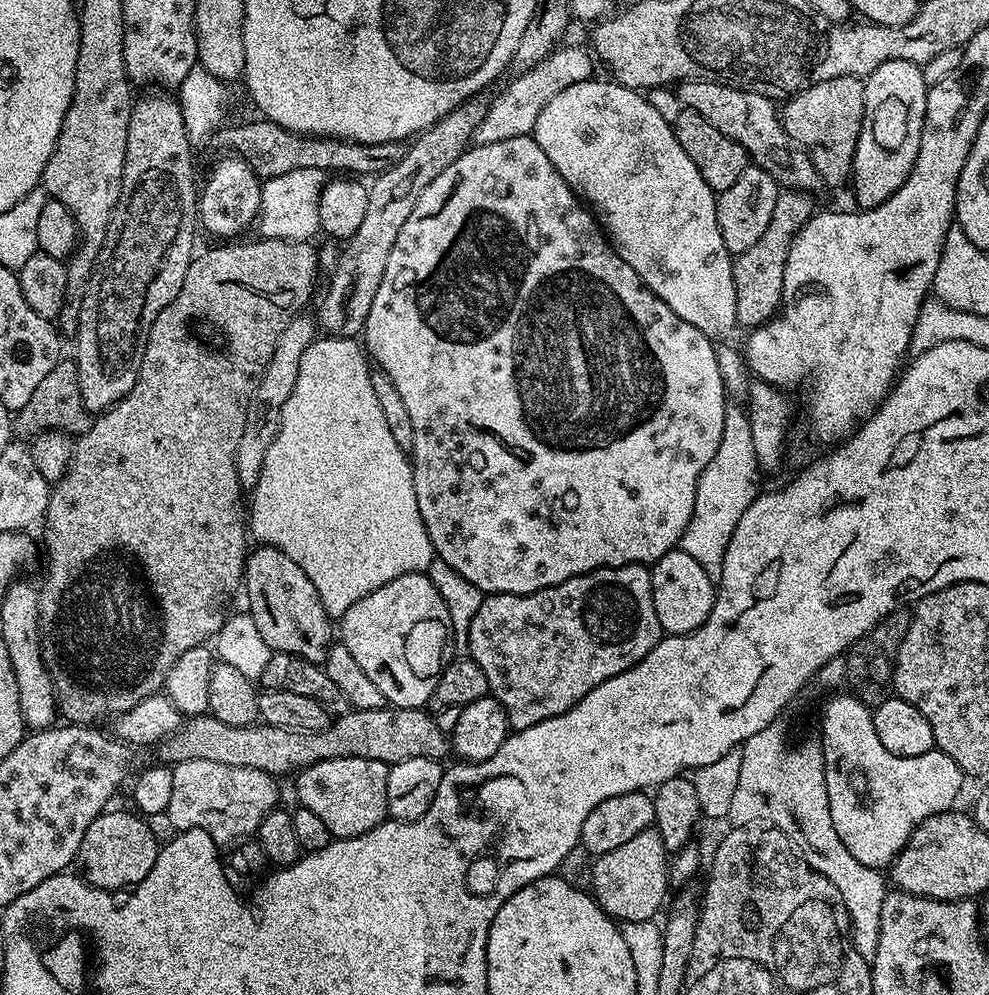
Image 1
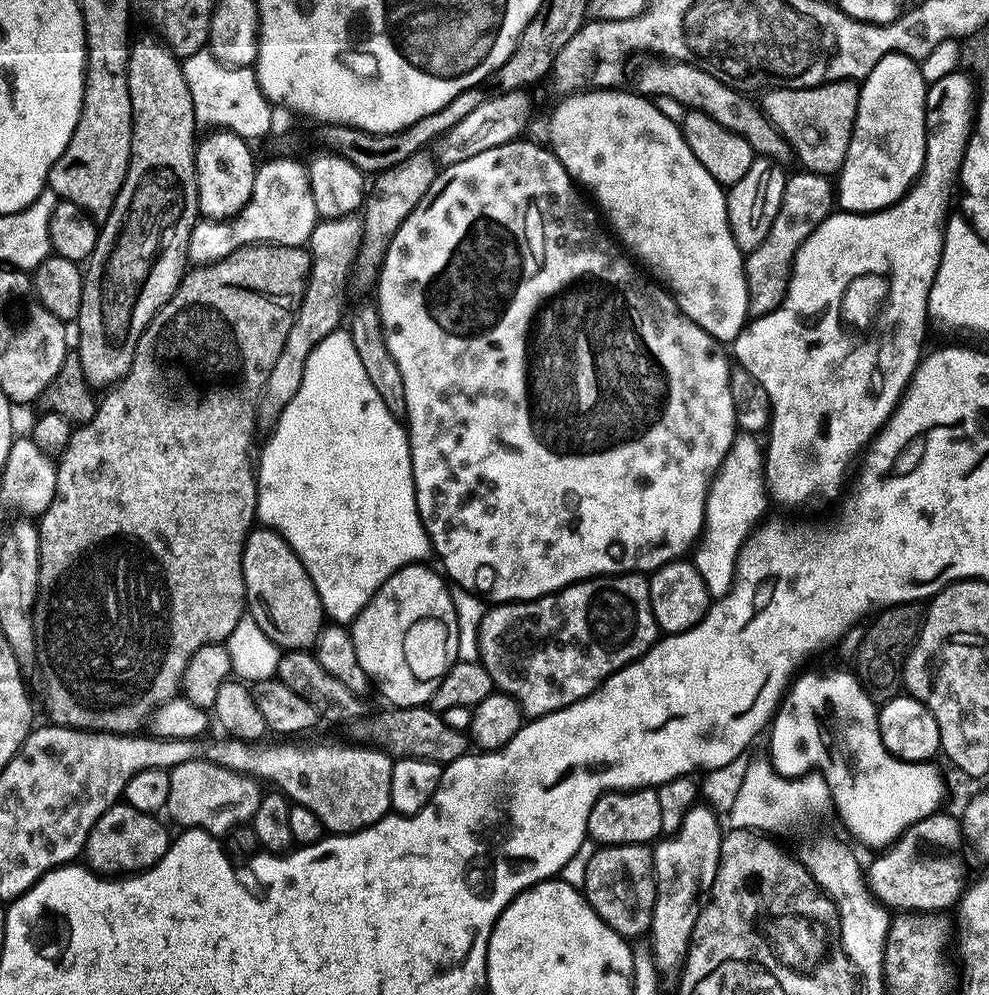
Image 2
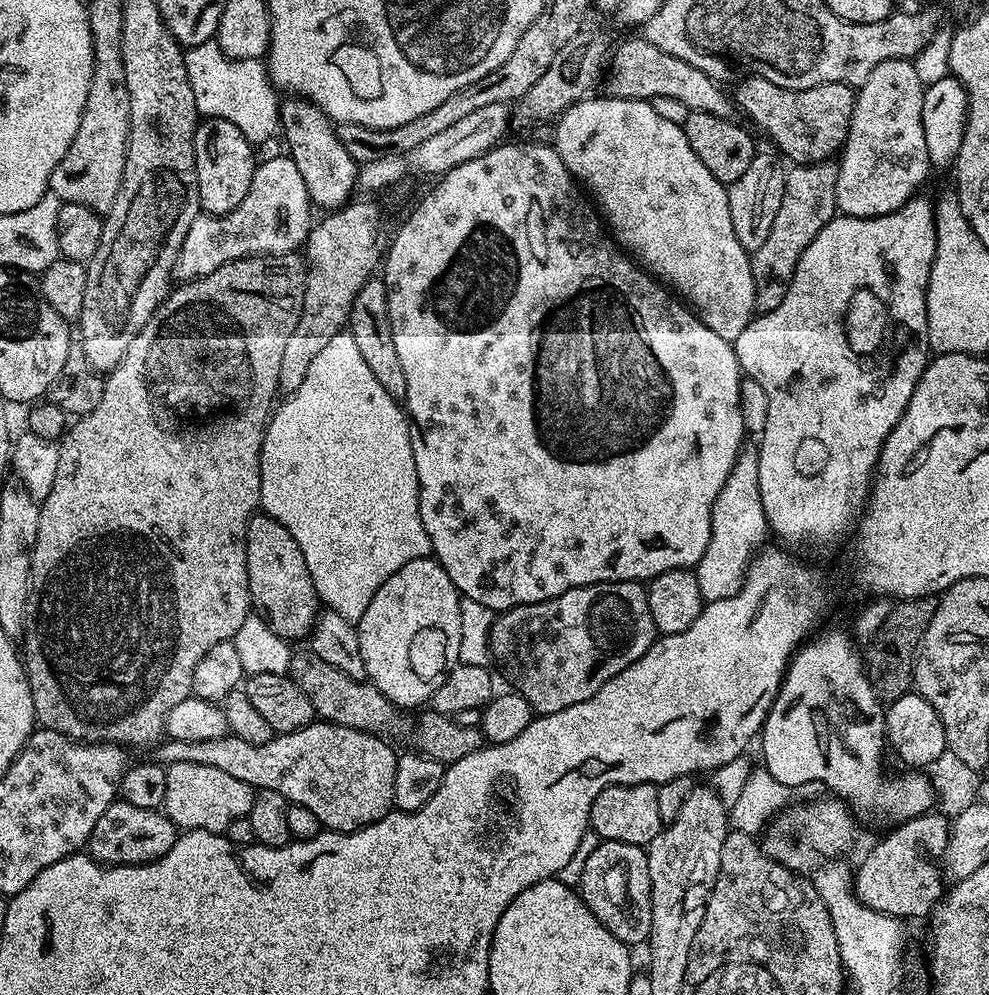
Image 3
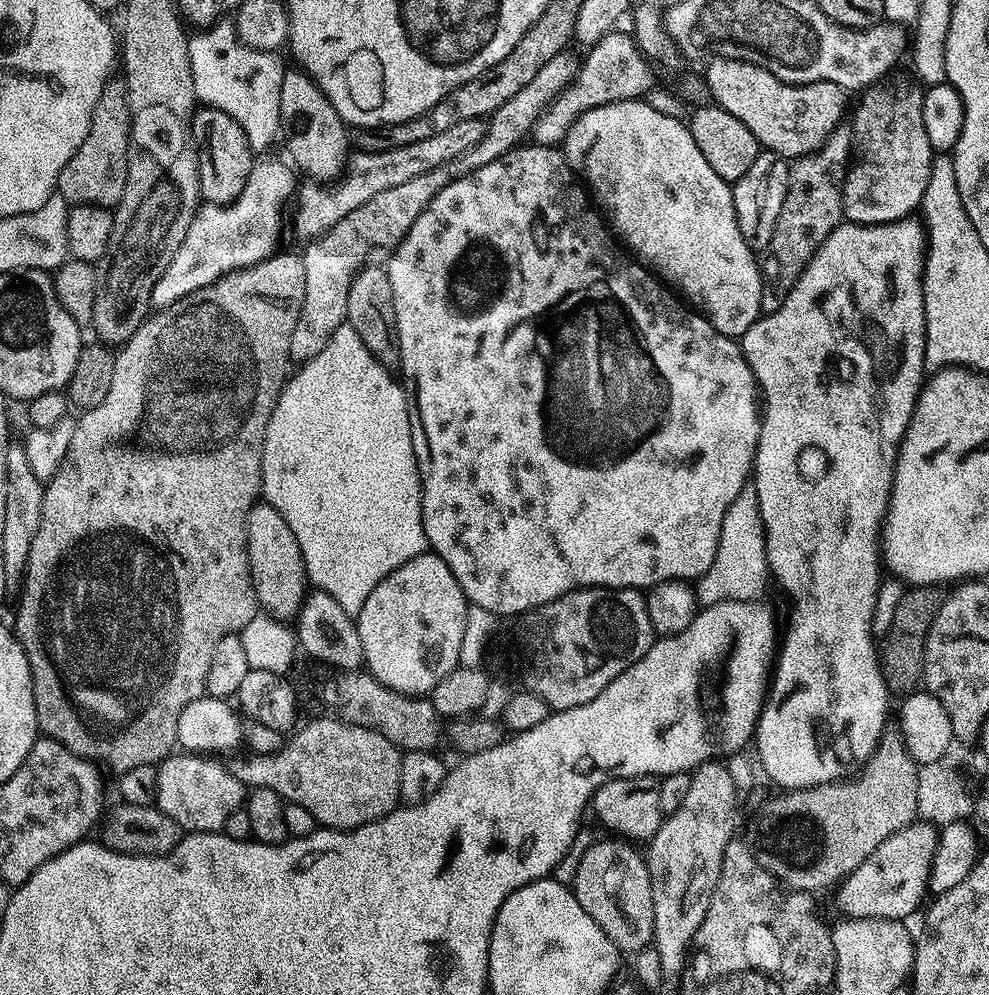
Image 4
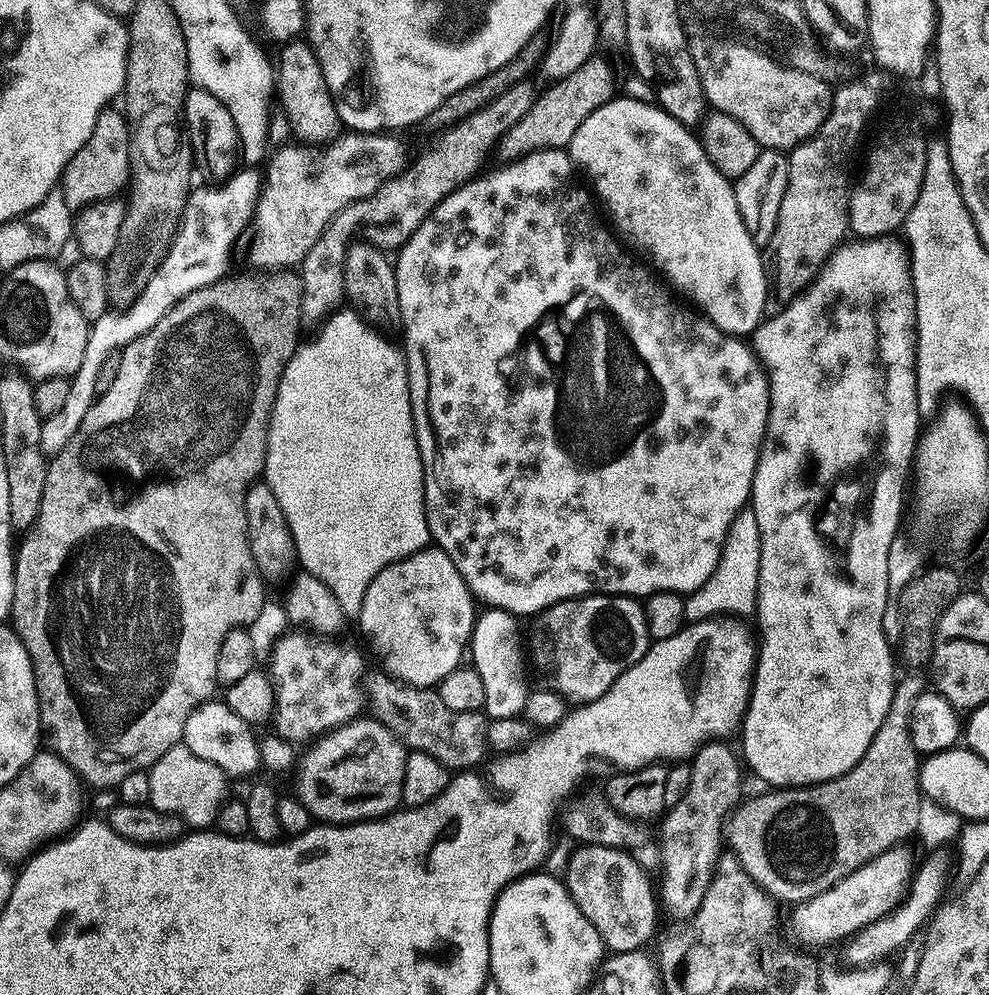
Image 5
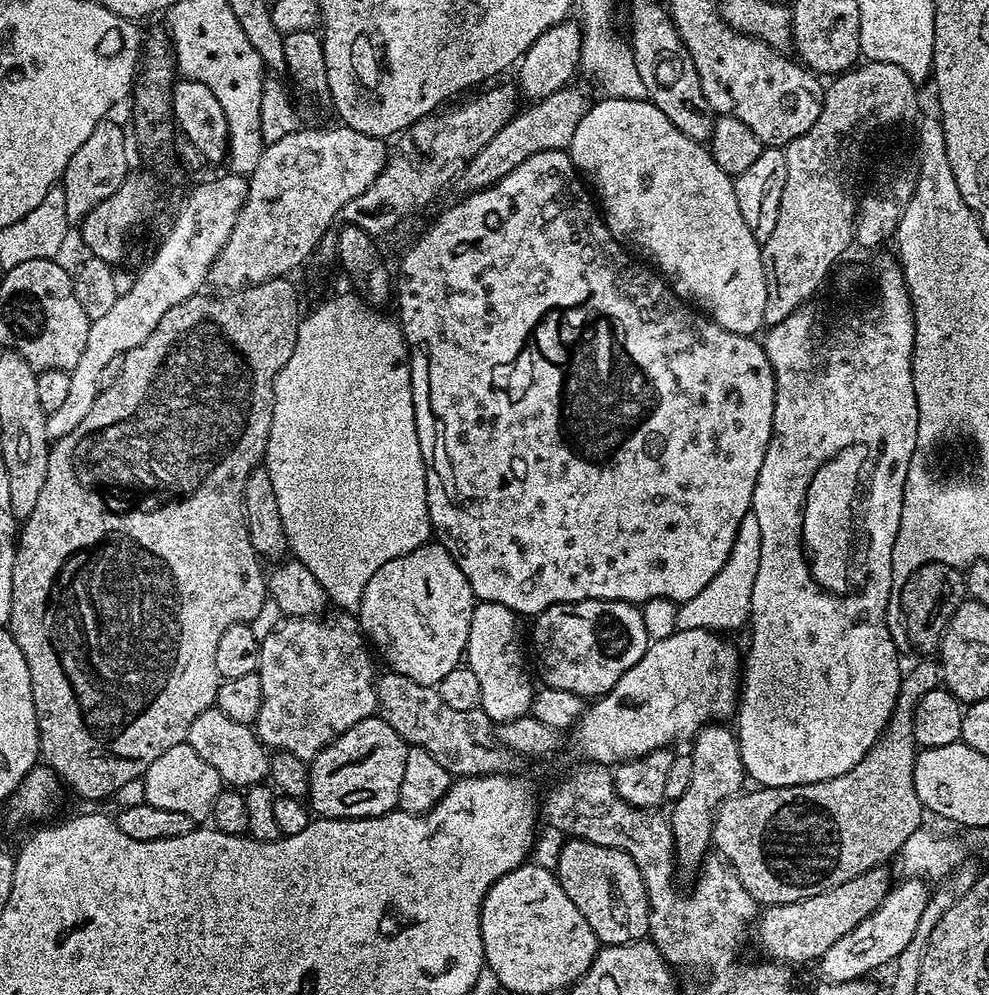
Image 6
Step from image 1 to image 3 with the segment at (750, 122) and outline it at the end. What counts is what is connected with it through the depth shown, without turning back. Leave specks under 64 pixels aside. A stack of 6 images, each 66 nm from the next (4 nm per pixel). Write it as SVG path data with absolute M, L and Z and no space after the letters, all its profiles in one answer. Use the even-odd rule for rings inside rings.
M643 38L624 40L617 48L615 45L610 56L610 75L607 80L606 92L609 96L649 102L656 98L669 97L682 102L690 112L705 112L727 120L733 119L734 116L733 97L729 93L727 96L717 81L711 80L702 70L690 66L690 62L682 62L682 58L666 54L658 46Z

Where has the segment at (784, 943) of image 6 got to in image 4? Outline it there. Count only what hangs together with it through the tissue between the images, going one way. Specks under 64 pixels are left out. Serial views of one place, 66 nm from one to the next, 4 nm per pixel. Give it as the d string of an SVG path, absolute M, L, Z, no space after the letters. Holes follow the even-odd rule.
M921 819L890 834L890 838L886 838L886 842L882 842L862 866L844 877L835 889L836 904L844 911L843 915L854 919L907 921L907 916L920 903L925 903L924 895L929 895L929 874L937 837L937 826Z

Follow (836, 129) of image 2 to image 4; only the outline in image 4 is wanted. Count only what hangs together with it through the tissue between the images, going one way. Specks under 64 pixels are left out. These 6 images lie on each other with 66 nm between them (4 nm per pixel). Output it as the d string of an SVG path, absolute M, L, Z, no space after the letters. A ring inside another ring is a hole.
M721 56L709 59L707 64L708 69L702 76L708 85L709 97L722 110L734 114L738 122L743 122L761 149L778 156L799 158L820 151L836 125L845 119L849 97L834 82L787 84L762 66Z

